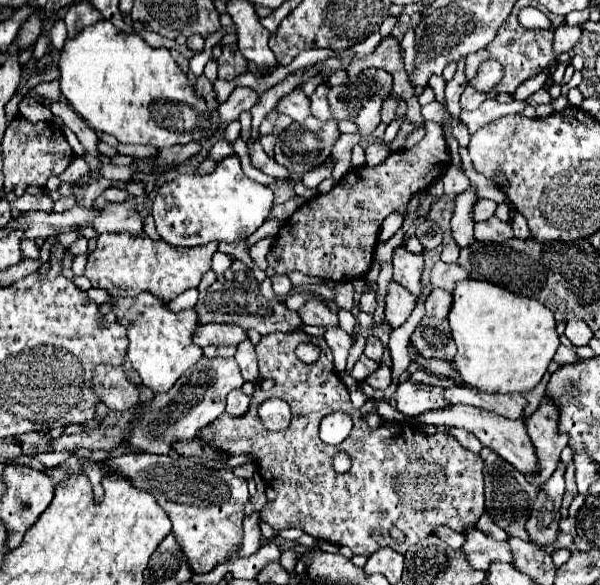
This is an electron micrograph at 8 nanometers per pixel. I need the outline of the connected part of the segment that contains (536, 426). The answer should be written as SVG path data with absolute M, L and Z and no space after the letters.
M542 398L538 410L526 420L528 436L536 448L536 456L542 466L542 472L528 478L536 486L542 486L542 482L550 478L550 474L556 470L560 462L562 448L568 444L568 434L562 434L558 430L558 418L558 406L554 406L548 398Z

